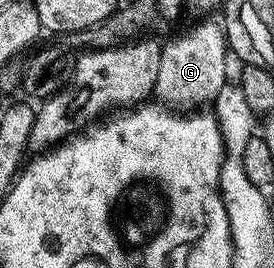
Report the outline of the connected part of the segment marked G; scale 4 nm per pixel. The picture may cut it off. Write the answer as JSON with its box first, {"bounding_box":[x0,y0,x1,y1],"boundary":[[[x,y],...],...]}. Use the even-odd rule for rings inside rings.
{"bounding_box":[154,20,228,108],"boundary":[[[199,20],[196,26],[180,32],[176,38],[162,43],[161,68],[157,71],[157,84],[154,97],[160,103],[170,104],[175,108],[191,108],[196,102],[196,107],[203,108],[206,104],[214,103],[217,92],[228,85],[227,46],[224,28],[218,21]]]}

